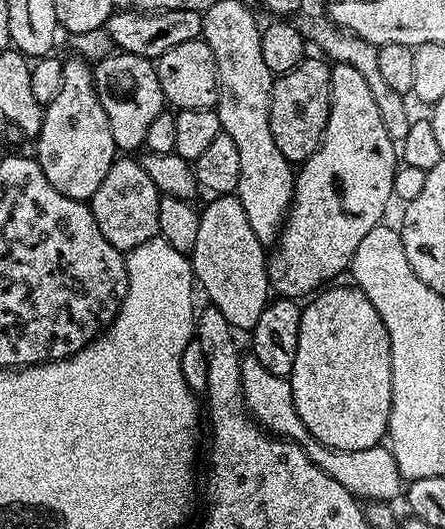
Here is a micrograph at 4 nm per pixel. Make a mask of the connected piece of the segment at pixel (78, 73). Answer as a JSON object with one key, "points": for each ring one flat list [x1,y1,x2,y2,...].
{"points":[[78,56,68,57,63,63,61,76,61,92,46,106,43,112,43,123,39,137,34,139,33,151,41,172,45,172,45,180,61,192,61,196,69,196,78,202,87,202,97,188,101,188,101,180,105,180,105,172,109,172,112,162,117,157,113,132,109,132,109,116,105,116,105,108,101,108,99,94,95,90,95,72,92,63]]}

